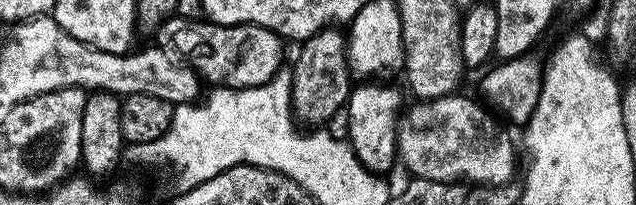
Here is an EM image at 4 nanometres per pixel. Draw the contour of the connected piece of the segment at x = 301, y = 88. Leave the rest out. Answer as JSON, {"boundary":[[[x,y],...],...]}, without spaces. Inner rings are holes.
{"boundary":[[[327,27],[307,37],[301,42],[299,49],[302,50],[294,61],[294,69],[289,70],[290,111],[293,120],[299,126],[325,126],[322,124],[332,120],[337,113],[341,114],[347,101],[350,100],[352,74],[346,60],[347,38],[343,34],[341,37],[338,32],[337,28]]]}

